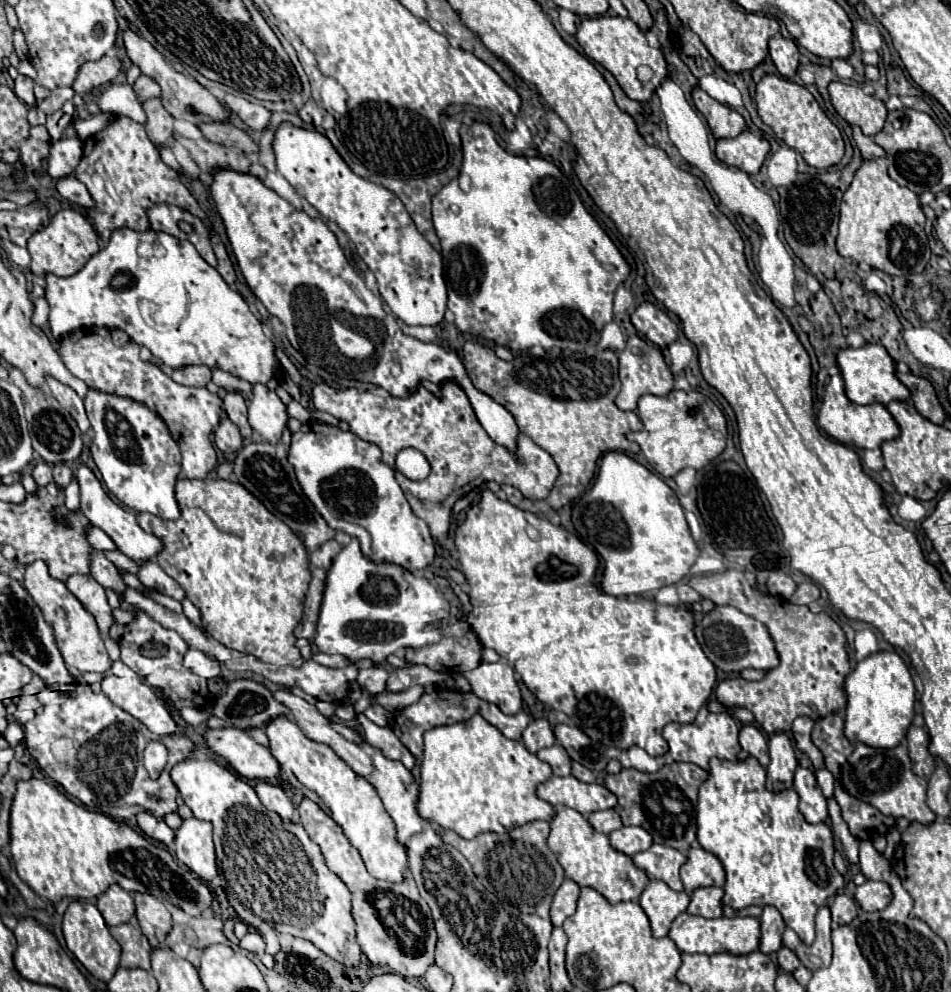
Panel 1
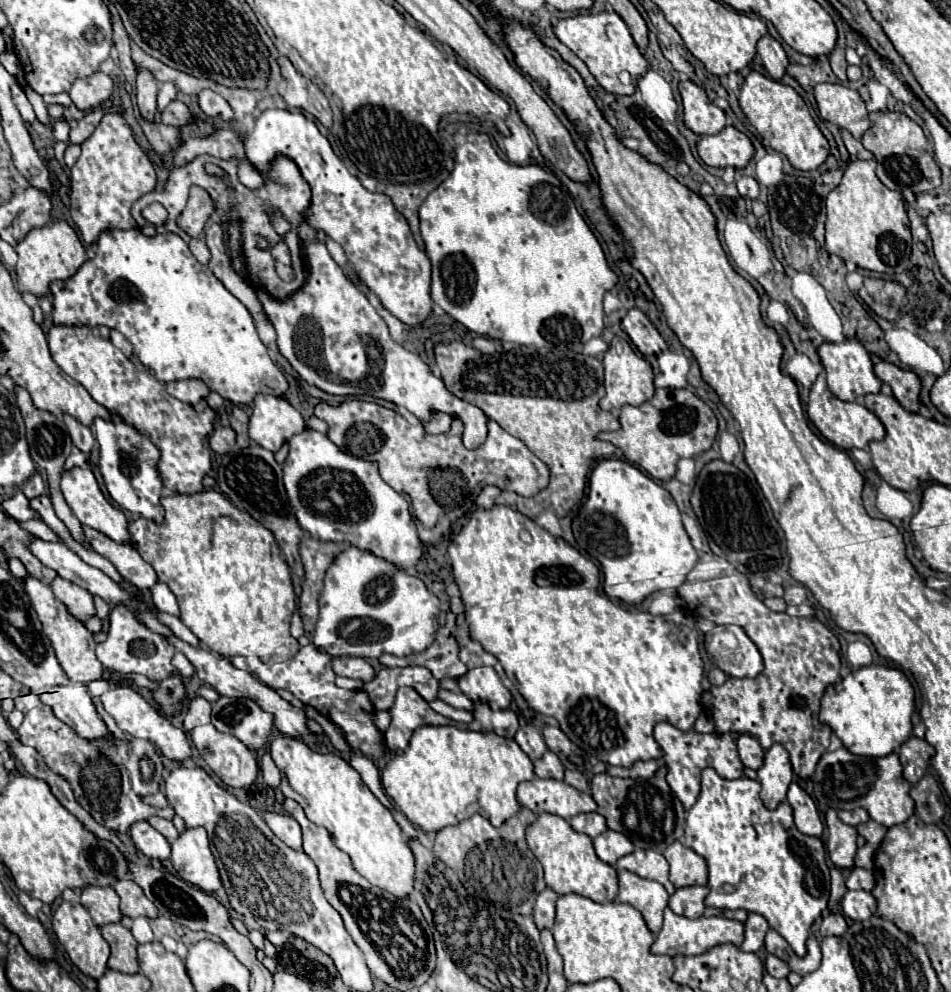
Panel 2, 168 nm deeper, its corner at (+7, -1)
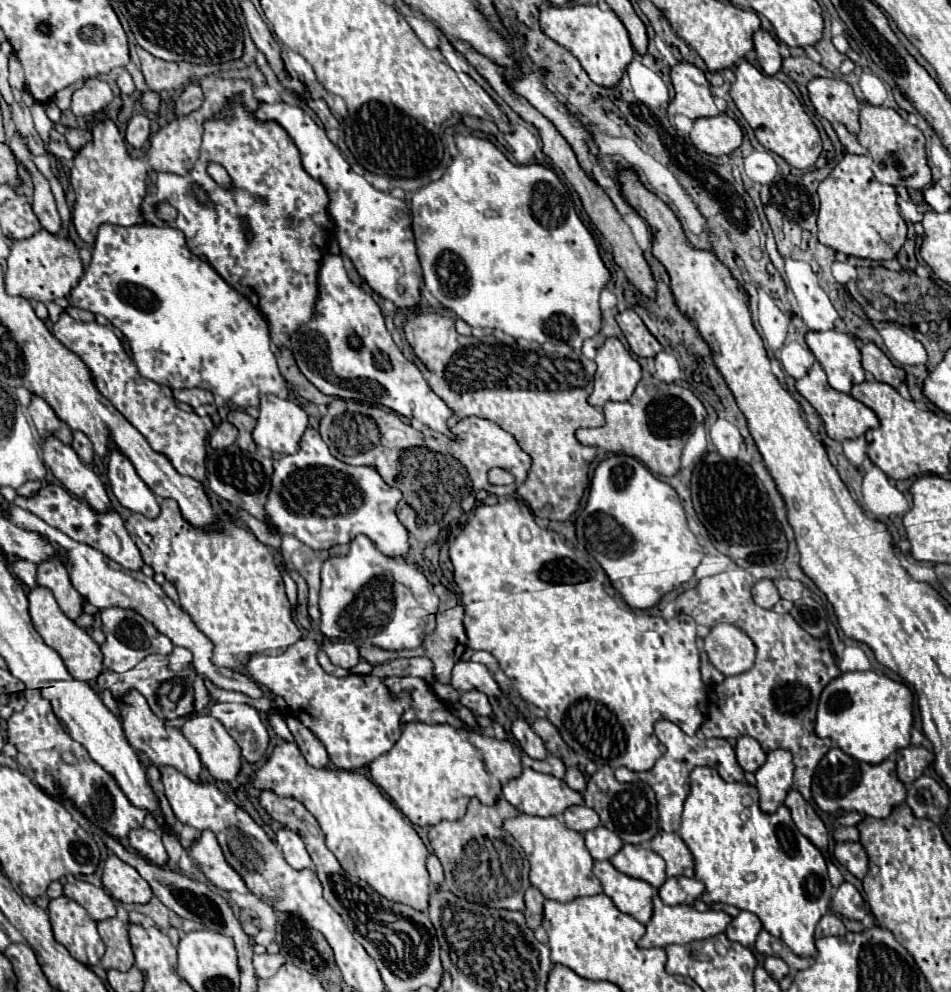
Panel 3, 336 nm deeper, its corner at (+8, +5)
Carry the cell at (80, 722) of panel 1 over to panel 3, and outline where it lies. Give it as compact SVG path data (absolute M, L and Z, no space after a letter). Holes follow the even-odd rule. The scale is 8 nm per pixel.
M25 690L23 696L27 698L25 708L21 712L15 712L7 720L7 742L15 744L19 750L17 754L19 770L23 774L29 774L29 778L33 778L33 782L37 782L39 786L45 786L45 790L53 790L57 798L59 798L59 788L55 786L55 780L59 780L65 790L65 796L69 796L93 824L97 824L113 838L125 838L131 828L143 826L143 820L149 812L133 806L123 794L123 790L117 786L115 778L97 762L93 762L89 752L63 730L61 722L55 718L51 710L51 704L39 698L39 690ZM67 736L69 744L55 744L55 742L65 742ZM65 752L69 752L71 758L65 758L63 756Z

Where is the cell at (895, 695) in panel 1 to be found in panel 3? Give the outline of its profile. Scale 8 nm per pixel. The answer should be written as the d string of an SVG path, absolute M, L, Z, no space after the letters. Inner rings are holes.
M873 670L845 672L829 682L829 686L825 686L821 692L815 730L821 738L835 740L845 754L877 764L899 748L909 746L909 730L913 724L911 706L913 692L907 684L895 682L889 676Z

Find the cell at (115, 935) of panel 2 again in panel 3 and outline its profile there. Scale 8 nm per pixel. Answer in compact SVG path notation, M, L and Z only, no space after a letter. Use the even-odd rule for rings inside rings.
M109 918L99 922L99 934L107 946L101 964L105 970L121 970L127 972L135 964L135 956L129 944L129 924L121 922L119 918Z

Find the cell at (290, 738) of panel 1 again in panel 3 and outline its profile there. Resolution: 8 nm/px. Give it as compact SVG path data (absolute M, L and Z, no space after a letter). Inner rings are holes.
M293 742L275 746L271 758L253 774L253 784L261 790L275 790L293 796L319 822L329 850L337 856L347 874L365 880L381 896L409 904L417 910L429 906L429 872L425 868L427 848L413 826L405 820L379 788L359 772L313 768Z

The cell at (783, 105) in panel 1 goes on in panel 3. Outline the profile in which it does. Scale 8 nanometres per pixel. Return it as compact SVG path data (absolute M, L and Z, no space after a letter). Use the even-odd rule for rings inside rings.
M741 62L735 70L735 82L731 84L731 98L739 112L755 130L757 140L771 152L779 154L793 168L809 168L815 164L823 150L823 140L811 118L805 114L801 102L787 84L775 76L767 76L749 62Z

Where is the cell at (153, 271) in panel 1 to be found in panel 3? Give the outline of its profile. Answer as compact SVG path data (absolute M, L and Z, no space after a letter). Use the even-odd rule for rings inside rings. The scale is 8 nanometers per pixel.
M103 224L99 228L93 260L79 284L71 290L69 306L105 316L129 340L139 372L169 388L207 388L215 396L239 408L259 406L261 394L287 398L287 382L281 376L269 348L269 326L261 312L229 286L207 262L201 262L185 244L181 230L135 224L129 228Z

